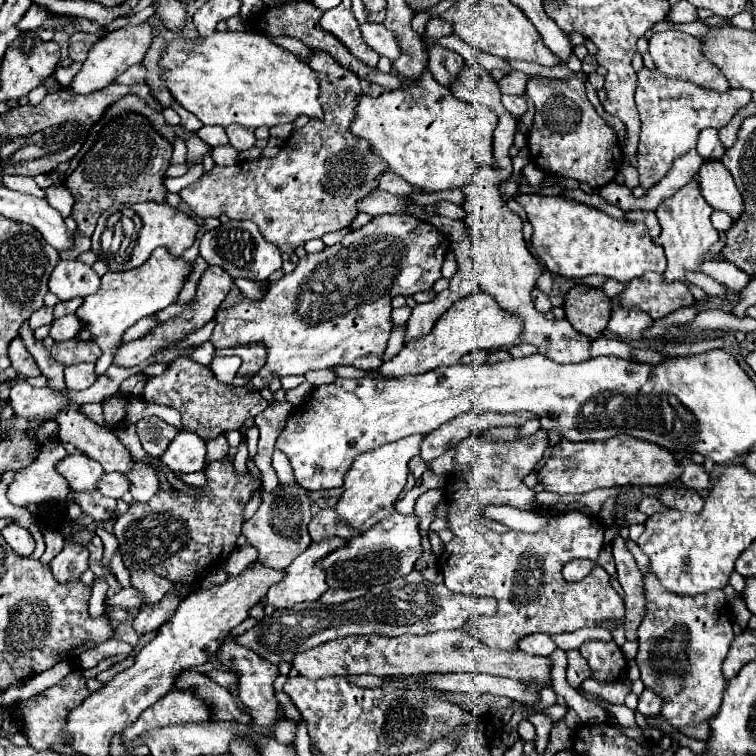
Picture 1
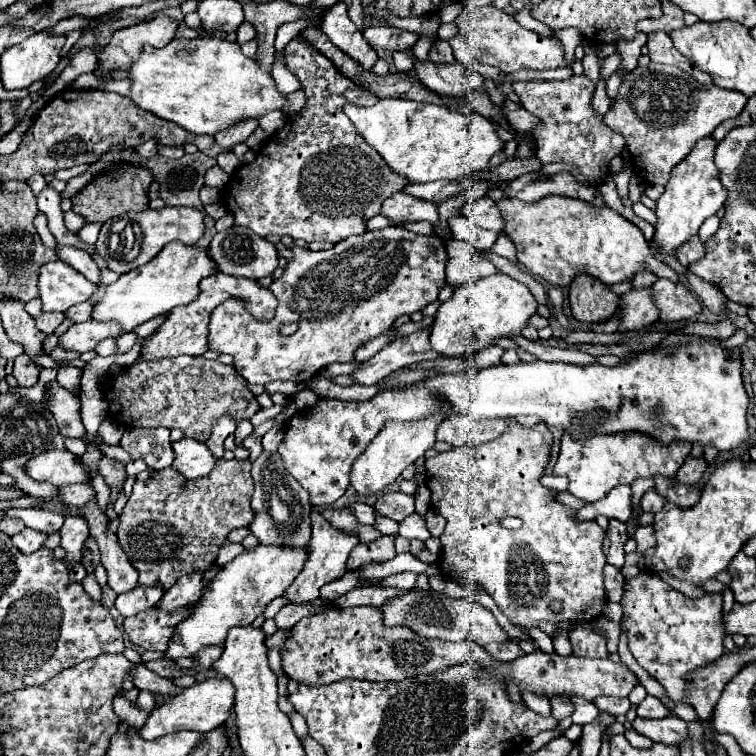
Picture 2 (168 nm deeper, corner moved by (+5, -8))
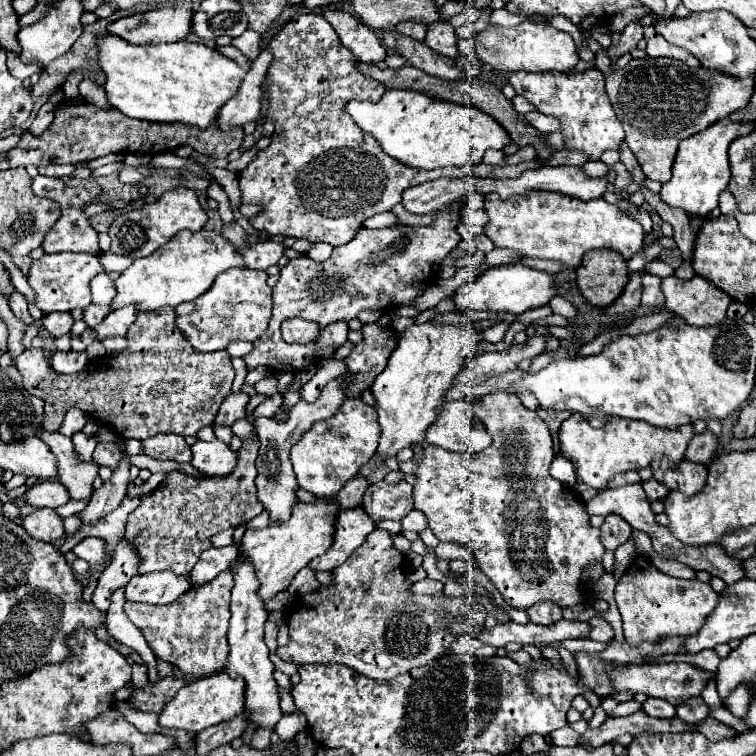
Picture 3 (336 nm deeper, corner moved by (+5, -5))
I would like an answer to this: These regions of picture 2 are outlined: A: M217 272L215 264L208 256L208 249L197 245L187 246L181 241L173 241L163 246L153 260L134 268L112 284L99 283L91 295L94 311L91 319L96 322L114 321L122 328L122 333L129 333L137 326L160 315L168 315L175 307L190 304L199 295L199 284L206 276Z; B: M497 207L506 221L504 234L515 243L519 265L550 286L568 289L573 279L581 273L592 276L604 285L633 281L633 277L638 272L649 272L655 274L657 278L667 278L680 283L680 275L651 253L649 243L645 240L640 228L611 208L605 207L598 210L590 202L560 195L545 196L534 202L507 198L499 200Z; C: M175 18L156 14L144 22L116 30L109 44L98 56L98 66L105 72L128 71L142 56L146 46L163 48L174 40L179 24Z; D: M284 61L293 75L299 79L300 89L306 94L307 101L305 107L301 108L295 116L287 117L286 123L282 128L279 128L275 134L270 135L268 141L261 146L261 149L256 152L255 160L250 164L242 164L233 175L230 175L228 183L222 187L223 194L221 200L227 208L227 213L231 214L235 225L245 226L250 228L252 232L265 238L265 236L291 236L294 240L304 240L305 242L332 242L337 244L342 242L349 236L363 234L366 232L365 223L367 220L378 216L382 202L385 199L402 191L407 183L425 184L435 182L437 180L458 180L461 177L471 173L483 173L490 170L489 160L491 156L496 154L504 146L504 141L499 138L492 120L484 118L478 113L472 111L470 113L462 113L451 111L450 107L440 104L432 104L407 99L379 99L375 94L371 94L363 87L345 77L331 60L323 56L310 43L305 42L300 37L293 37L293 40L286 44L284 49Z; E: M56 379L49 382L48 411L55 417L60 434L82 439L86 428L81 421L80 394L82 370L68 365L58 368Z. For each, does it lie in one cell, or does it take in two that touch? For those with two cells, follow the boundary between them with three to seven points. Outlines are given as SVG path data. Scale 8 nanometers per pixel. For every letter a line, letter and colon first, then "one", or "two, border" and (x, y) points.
A: one
B: one
C: one
D: two, border (379, 100), (369, 106), (347, 103), (342, 111), (354, 129), (391, 170), (408, 182)
E: two, border (55, 380), (67, 390), (78, 398)

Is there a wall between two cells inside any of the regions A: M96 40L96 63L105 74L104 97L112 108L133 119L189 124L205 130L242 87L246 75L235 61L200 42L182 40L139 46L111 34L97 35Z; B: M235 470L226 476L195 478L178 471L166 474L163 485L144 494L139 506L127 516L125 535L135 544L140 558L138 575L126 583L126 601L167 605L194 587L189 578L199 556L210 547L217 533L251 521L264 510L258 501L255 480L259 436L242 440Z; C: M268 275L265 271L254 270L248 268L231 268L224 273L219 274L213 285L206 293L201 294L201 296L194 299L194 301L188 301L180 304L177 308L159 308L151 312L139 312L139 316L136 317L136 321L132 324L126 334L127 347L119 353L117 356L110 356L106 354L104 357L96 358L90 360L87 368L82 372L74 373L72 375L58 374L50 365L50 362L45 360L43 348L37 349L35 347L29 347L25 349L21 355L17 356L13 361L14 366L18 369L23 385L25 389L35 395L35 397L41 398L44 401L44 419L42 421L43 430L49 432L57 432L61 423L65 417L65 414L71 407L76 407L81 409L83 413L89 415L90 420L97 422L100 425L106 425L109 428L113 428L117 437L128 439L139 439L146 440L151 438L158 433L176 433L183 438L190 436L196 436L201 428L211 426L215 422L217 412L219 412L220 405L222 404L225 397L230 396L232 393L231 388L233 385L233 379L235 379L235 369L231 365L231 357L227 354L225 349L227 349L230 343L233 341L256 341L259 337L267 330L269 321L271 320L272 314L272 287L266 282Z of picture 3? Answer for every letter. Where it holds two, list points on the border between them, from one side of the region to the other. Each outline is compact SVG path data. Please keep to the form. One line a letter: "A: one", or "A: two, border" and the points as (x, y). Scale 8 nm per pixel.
A: one
B: two, border (138, 574), (165, 569), (180, 575), (188, 574)
C: two, border (176, 308), (176, 327), (193, 347), (203, 352), (224, 350)

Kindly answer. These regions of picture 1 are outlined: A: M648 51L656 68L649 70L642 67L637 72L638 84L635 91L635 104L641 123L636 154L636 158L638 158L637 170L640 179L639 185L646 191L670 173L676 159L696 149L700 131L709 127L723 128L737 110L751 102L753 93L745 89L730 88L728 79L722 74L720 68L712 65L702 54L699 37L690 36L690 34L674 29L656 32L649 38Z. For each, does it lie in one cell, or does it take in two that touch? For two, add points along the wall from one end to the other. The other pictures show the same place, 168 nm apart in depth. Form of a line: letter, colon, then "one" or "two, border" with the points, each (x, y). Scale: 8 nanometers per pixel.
A: two, border (655, 69), (672, 77), (689, 79), (709, 89), (724, 91), (730, 88)

